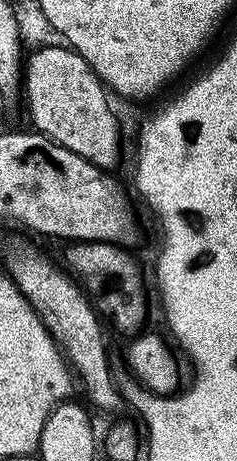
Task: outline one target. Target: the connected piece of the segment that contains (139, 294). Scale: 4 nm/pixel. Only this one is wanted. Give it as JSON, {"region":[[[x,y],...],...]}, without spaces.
{"region":[[[103,240],[71,242],[66,248],[67,253],[64,254],[62,263],[79,287],[87,293],[92,305],[104,317],[111,316],[117,331],[142,333],[145,328],[143,323],[147,320],[149,284],[148,281],[147,284],[143,281],[143,272],[139,269],[138,262],[127,253],[130,251],[126,247],[107,244]]]}

